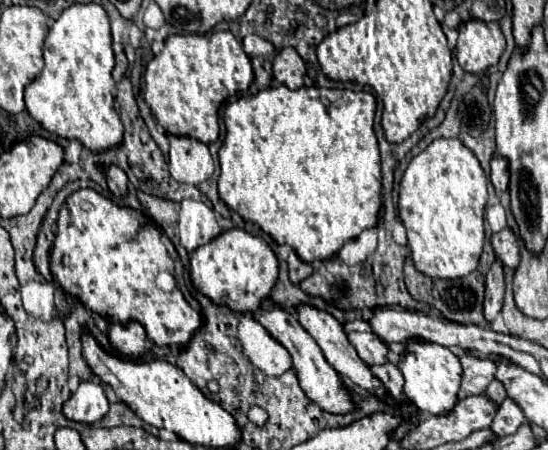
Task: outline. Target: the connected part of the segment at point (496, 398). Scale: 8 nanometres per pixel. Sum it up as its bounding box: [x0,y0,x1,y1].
[485,379,507,403]

